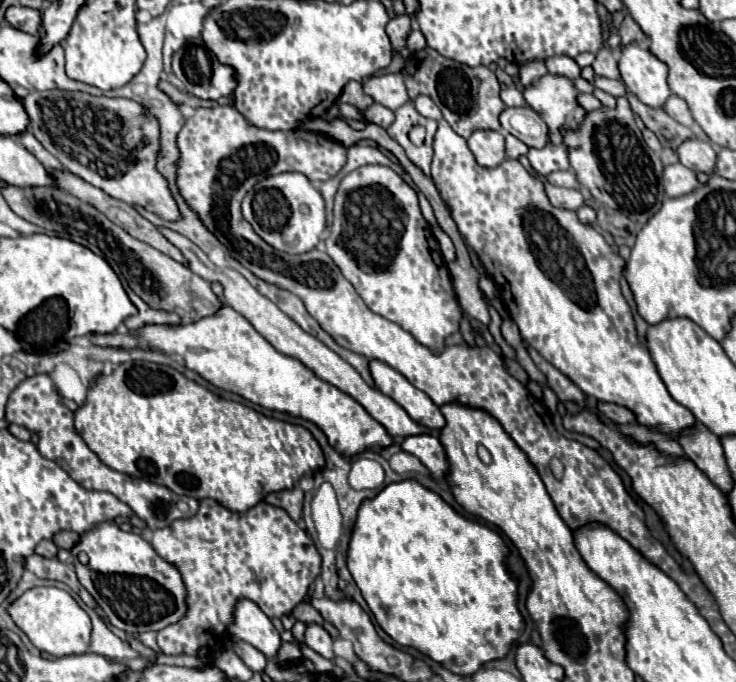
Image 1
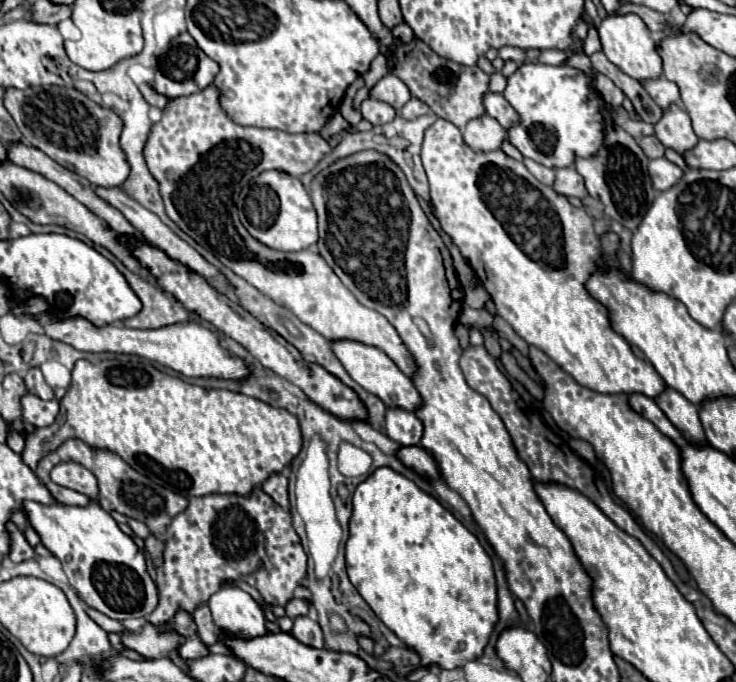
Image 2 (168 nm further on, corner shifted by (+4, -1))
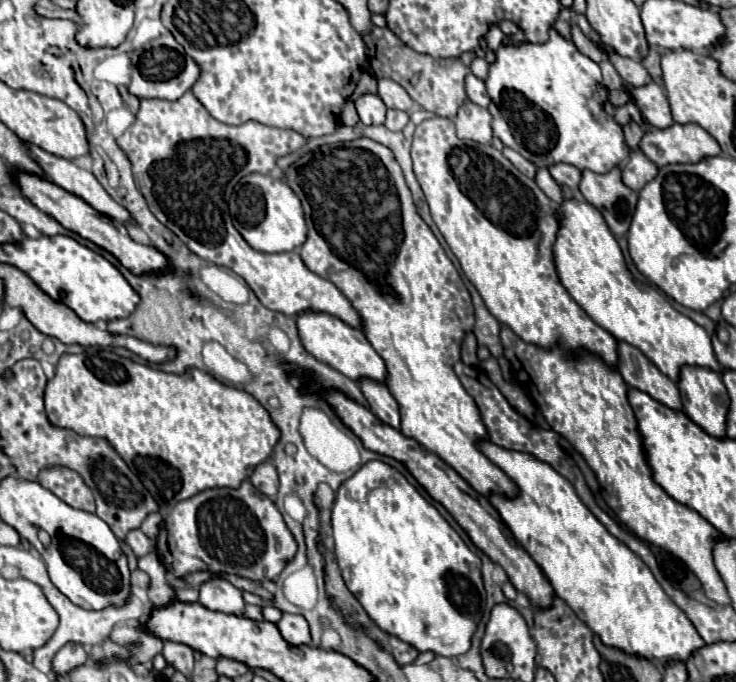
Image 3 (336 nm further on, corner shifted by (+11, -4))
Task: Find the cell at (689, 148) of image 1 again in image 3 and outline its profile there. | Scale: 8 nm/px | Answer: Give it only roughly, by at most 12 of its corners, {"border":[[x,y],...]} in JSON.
{"border":[[659,84],[631,88],[653,128],[675,124],[669,100]]}

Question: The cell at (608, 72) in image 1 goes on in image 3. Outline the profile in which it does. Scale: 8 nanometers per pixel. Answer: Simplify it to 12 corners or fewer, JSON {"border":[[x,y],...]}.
{"border":[[573,26],[573,44],[581,54],[601,64],[605,54]]}

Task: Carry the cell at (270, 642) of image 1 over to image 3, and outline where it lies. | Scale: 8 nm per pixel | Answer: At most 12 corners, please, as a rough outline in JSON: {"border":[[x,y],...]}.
{"border":[[227,580],[201,584],[199,604],[245,616],[243,594]]}

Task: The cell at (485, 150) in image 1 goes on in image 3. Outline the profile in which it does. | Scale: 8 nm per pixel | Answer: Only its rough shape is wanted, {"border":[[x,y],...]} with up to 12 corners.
{"border":[[465,102],[455,116],[457,136],[491,144],[491,114]]}

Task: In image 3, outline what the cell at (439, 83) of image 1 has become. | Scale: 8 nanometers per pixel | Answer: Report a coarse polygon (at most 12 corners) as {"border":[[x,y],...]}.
{"border":[[373,28],[375,74],[425,110],[455,118],[467,102],[463,62],[409,48]]}

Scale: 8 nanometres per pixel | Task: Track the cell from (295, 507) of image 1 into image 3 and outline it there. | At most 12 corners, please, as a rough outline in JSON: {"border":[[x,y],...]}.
{"border":[[271,462],[253,470],[251,484],[273,498],[279,488],[277,470]]}

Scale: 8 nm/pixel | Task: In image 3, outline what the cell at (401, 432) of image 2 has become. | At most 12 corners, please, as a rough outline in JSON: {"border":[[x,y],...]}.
{"border":[[359,380],[371,412],[383,424],[401,428],[399,404],[385,384]]}

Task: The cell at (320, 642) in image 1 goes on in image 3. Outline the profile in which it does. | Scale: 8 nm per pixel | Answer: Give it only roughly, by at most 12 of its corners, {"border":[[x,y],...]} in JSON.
{"border":[[283,614],[277,622],[289,644],[311,644],[309,624],[299,614]]}

